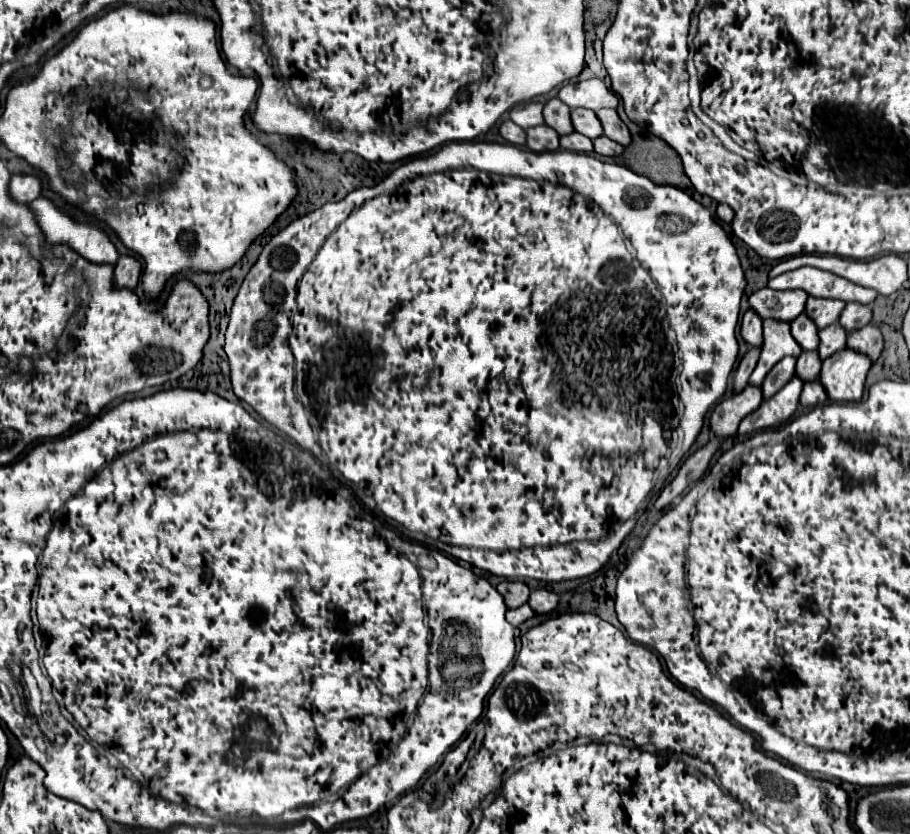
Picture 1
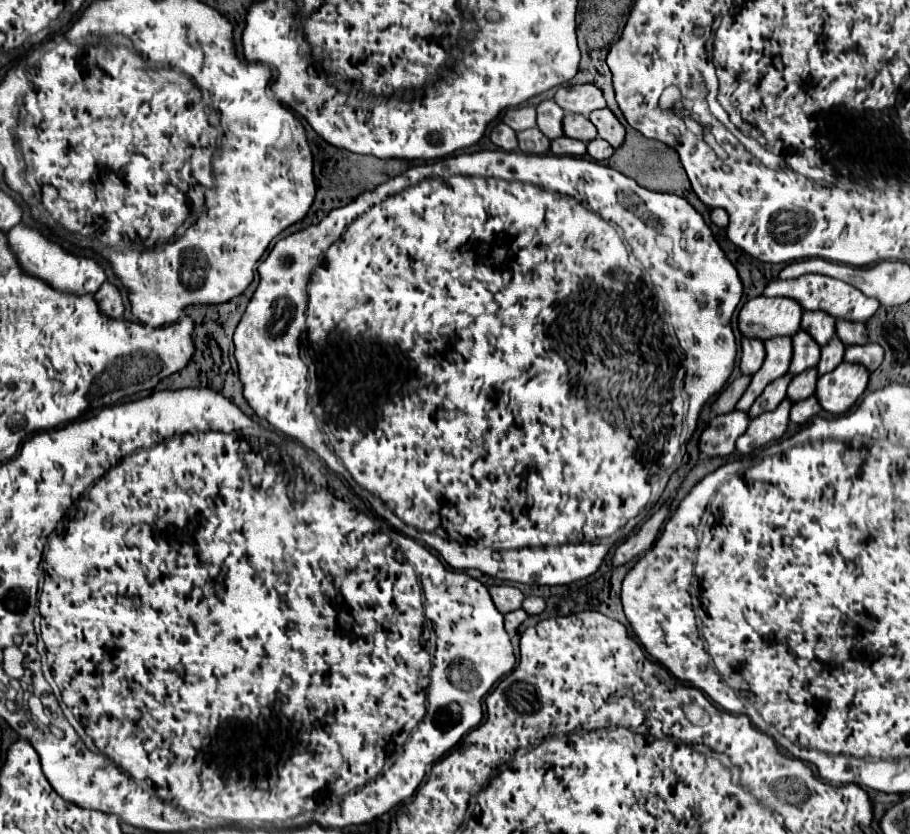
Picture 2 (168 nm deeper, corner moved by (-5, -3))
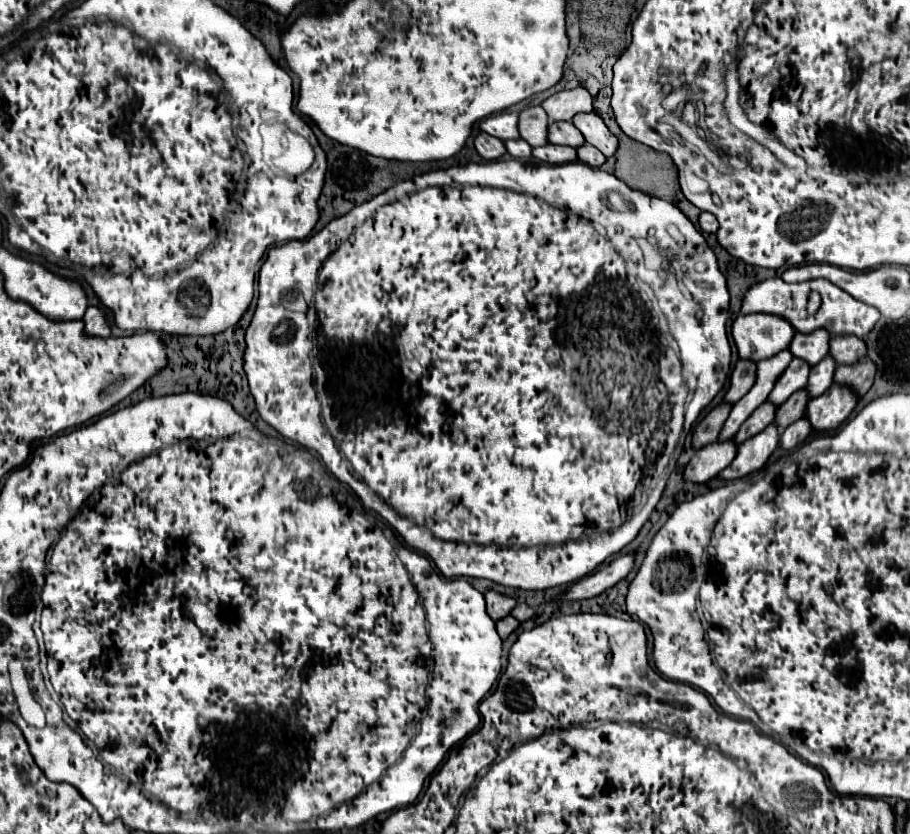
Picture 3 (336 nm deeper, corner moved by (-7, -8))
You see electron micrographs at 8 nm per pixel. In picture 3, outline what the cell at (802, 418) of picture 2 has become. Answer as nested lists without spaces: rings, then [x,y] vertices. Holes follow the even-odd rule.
[[[807,417],[805,419],[799,419],[799,421],[791,423],[791,427],[787,427],[781,433],[781,447],[787,449],[787,451],[791,451],[791,449],[803,445],[809,439],[811,433],[813,433],[813,427],[811,427],[809,419]]]

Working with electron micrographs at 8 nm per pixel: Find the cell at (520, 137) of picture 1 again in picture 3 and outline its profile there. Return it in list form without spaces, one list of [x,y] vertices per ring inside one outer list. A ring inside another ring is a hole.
[[[479,133],[477,137],[475,137],[475,149],[477,149],[477,153],[483,157],[483,159],[499,159],[499,157],[503,157],[505,153],[507,153],[507,149],[505,149],[505,143],[503,141],[497,141],[497,139],[493,139],[491,135],[485,135],[485,133]]]

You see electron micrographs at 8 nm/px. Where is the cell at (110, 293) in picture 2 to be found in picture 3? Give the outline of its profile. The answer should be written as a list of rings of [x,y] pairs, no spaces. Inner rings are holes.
[[[91,305],[87,309],[83,321],[85,321],[87,335],[97,335],[97,337],[109,337],[111,335],[111,323],[109,323],[105,307]]]

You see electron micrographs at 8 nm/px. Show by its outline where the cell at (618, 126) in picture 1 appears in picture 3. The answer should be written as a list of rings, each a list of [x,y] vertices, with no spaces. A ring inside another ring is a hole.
[[[579,113],[573,117],[573,123],[583,133],[585,141],[603,151],[605,157],[615,155],[615,151],[619,149],[617,137],[609,131],[605,121],[597,113]]]

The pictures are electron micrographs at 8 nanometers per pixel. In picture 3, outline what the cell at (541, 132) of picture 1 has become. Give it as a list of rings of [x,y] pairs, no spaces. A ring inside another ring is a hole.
[[[511,139],[505,143],[507,151],[515,157],[515,159],[529,159],[531,153],[533,153],[533,147],[529,143],[523,143],[523,139]]]

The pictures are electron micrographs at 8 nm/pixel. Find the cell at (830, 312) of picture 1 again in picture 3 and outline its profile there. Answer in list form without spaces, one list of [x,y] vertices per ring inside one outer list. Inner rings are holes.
[[[815,331],[815,335],[799,335],[795,333],[789,351],[795,357],[805,359],[809,365],[817,365],[829,353],[829,339],[827,331]]]

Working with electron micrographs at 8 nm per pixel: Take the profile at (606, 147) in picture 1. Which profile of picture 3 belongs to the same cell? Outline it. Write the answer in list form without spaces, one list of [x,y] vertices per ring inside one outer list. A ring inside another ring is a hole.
[[[585,143],[585,145],[581,145],[577,149],[577,157],[579,157],[579,161],[583,161],[583,163],[587,163],[591,167],[601,167],[605,163],[605,155],[599,149],[591,147],[589,143]]]

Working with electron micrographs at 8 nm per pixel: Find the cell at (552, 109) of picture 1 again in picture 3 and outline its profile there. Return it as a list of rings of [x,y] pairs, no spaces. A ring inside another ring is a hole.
[[[527,107],[519,115],[519,133],[531,147],[545,145],[549,141],[547,123],[549,121],[543,107]]]

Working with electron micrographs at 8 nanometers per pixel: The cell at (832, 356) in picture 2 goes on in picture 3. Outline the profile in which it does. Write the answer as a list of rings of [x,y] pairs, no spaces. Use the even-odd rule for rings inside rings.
[[[827,355],[815,367],[811,367],[811,375],[809,375],[809,383],[807,383],[807,391],[811,397],[817,397],[831,387],[835,367],[837,367],[837,363],[835,363],[835,359],[831,359],[831,355]]]

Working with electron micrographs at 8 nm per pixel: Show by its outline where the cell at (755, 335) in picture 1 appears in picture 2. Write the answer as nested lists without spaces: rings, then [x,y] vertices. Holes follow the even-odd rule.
[[[743,338],[743,342],[741,342],[741,362],[739,362],[741,374],[753,376],[761,368],[763,356],[765,356],[763,342],[753,342],[749,338]]]

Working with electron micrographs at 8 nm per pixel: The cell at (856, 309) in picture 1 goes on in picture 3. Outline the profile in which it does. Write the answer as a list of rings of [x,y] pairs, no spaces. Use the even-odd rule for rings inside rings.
[[[843,335],[843,339],[831,339],[829,353],[839,365],[851,365],[867,355],[867,345],[863,339],[855,339],[855,335]]]

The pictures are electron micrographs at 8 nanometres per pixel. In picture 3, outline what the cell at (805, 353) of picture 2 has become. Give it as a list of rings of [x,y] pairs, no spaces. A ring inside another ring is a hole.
[[[793,359],[789,363],[789,367],[783,371],[783,375],[779,377],[779,381],[775,383],[775,387],[769,395],[769,401],[775,405],[785,403],[795,391],[799,391],[807,385],[809,371],[811,371],[809,363],[803,363],[803,359]]]

